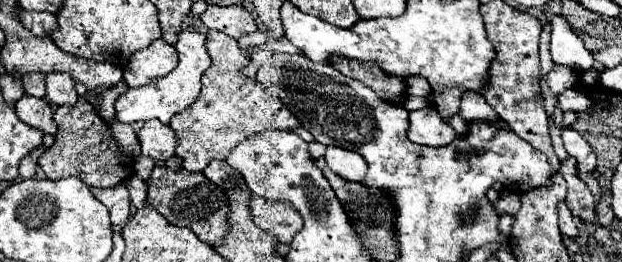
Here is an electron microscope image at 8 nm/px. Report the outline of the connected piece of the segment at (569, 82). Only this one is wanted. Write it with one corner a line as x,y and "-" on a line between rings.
555,65
546,76
547,85
555,95
561,95
565,89
573,87
577,81
577,71
567,65

